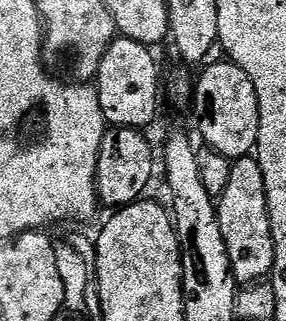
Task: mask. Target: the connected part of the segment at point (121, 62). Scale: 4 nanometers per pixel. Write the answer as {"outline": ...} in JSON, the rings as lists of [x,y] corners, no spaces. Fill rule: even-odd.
{"outline":[[[121,35],[115,36],[114,42],[104,51],[96,78],[96,88],[102,114],[107,126],[119,129],[145,130],[158,117],[158,61],[153,57],[151,46],[141,45]]]}

